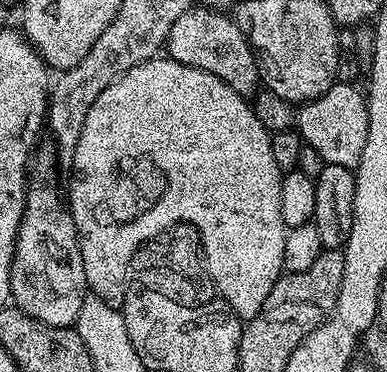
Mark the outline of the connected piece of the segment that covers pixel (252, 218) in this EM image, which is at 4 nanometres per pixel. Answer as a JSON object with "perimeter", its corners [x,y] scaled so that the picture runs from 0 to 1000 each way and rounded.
{"perimeter":[[[408,148],[393,164],[372,164],[339,180],[307,215],[287,220],[225,298],[225,320],[214,331],[214,352],[194,395],[183,452],[189,489],[178,497],[178,519],[173,516],[173,548],[181,578],[194,589],[199,640],[214,685],[214,739],[227,785],[238,796],[266,804],[266,815],[313,823],[323,809],[323,780],[336,753],[331,745],[339,745],[339,715],[354,669],[413,640],[416,624],[424,629],[447,608],[475,597],[499,608],[517,637],[525,699],[550,745],[568,806],[584,809],[625,858],[669,847],[690,793],[700,793],[700,772],[711,772],[736,723],[731,642],[739,613],[731,578],[721,578],[721,503],[731,457],[711,438],[711,417],[700,417],[700,360],[680,341],[680,331],[669,331],[651,280],[636,263],[620,261],[587,223],[576,223],[576,212],[545,202],[530,185],[483,180],[434,148]]]}

